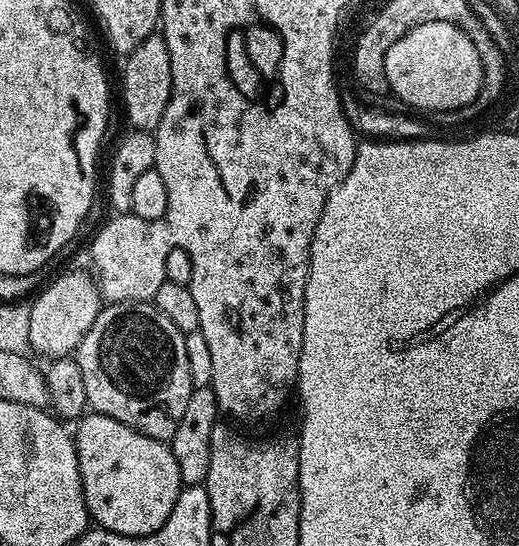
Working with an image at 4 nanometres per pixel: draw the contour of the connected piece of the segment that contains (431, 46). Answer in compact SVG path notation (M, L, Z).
M431 21L411 29L391 49L387 49L389 91L397 94L409 107L436 113L465 108L475 101L483 81L477 46L454 24Z

